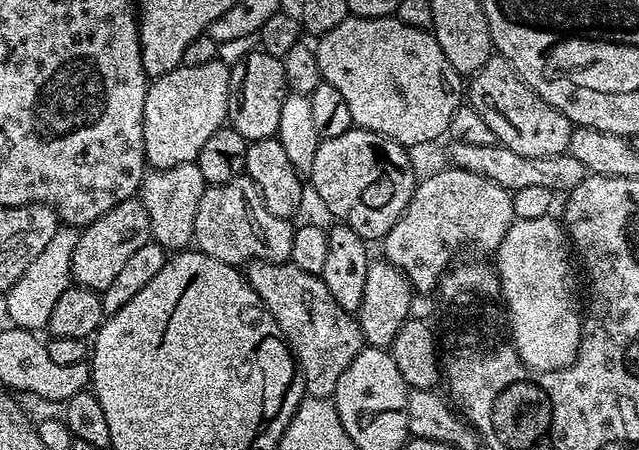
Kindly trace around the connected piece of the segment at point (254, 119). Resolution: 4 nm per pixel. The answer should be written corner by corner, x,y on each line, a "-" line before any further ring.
255,49
241,62
235,63
229,71
229,117
228,125
248,143
272,138
279,128
279,112
283,112
283,100
287,93
285,73
281,59
271,56
266,50

